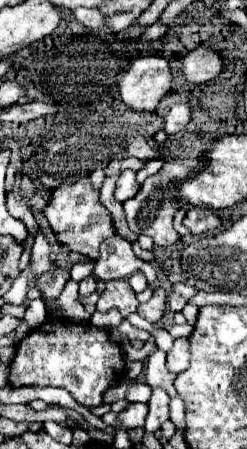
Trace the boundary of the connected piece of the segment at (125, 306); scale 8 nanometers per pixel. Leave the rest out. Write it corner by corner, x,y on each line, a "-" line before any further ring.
127,279
107,281
107,289
101,293
101,297
97,301
97,311
109,311
111,307
117,307
123,317
137,311
139,301

